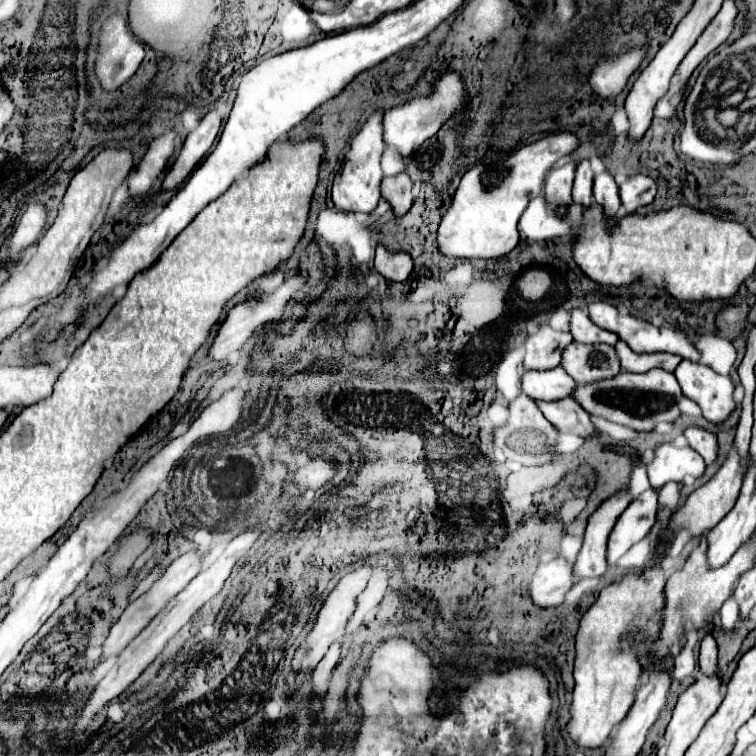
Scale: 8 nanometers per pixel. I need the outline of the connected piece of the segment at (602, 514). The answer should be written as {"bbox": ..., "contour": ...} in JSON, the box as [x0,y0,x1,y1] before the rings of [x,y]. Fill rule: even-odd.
{"bbox":[575,490,631,578],"contour":[[[619,490],[609,496],[589,518],[585,542],[575,562],[575,578],[601,576],[607,570],[607,538],[619,518],[619,514],[629,506],[631,490]]]}

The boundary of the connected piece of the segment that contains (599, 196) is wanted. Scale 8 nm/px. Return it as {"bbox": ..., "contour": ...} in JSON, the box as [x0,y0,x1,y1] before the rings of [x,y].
{"bbox":[593,172,621,218],"contour":[[[603,172],[603,174],[595,176],[593,198],[603,208],[605,216],[609,216],[609,218],[617,216],[617,212],[621,208],[621,200],[619,200],[617,184],[615,184],[615,180],[613,180],[613,176],[609,172]]]}

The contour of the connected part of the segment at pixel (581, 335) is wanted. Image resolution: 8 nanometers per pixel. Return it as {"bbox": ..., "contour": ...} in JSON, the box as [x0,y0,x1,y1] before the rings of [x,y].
{"bbox":[571,308,619,346],"contour":[[[585,308],[571,312],[571,332],[573,332],[573,338],[577,342],[583,342],[583,344],[609,344],[609,346],[615,346],[619,342],[617,334],[607,332],[607,330],[599,328],[597,324],[593,324],[593,320],[589,318]]]}

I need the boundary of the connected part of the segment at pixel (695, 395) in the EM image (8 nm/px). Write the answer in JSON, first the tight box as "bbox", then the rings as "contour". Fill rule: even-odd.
{"bbox":[675,360,735,424],"contour":[[[683,360],[675,376],[687,398],[699,404],[703,416],[713,424],[723,424],[735,410],[733,400],[733,382],[729,376],[721,376],[705,364],[695,364]]]}

